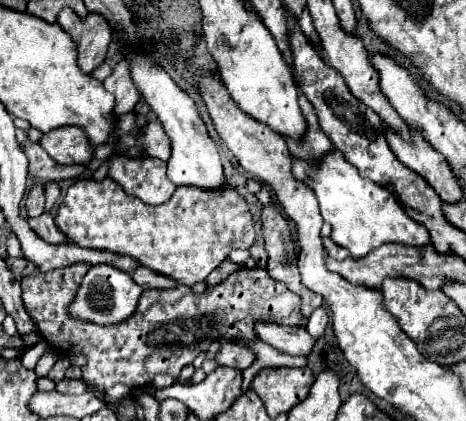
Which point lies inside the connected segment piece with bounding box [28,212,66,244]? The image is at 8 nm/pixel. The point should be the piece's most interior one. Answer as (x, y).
(44, 226)

